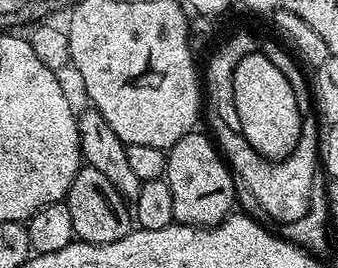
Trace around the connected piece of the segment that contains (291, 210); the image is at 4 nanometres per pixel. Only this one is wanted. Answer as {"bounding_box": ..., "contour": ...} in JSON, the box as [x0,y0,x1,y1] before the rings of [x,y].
{"bounding_box":[226,114,322,225],"contour":[[[315,114],[303,116],[298,145],[287,157],[279,161],[264,159],[251,145],[245,142],[239,144],[240,151],[232,151],[226,155],[226,162],[235,178],[243,186],[248,187],[264,215],[277,219],[280,225],[294,222],[306,214],[311,205],[311,189],[318,178],[320,161],[320,141],[322,127]]]}

